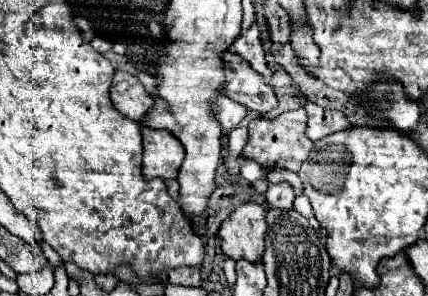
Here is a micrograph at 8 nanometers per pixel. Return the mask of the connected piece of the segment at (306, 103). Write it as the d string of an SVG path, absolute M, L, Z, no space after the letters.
M294 86L296 90L296 97L301 102L301 107L307 111L307 137L311 141L319 141L323 139L325 135L331 135L331 133L337 133L337 131L345 131L345 129L351 129L351 123L347 121L347 117L339 111L327 111L315 103L311 103L307 97L305 97L297 86Z

